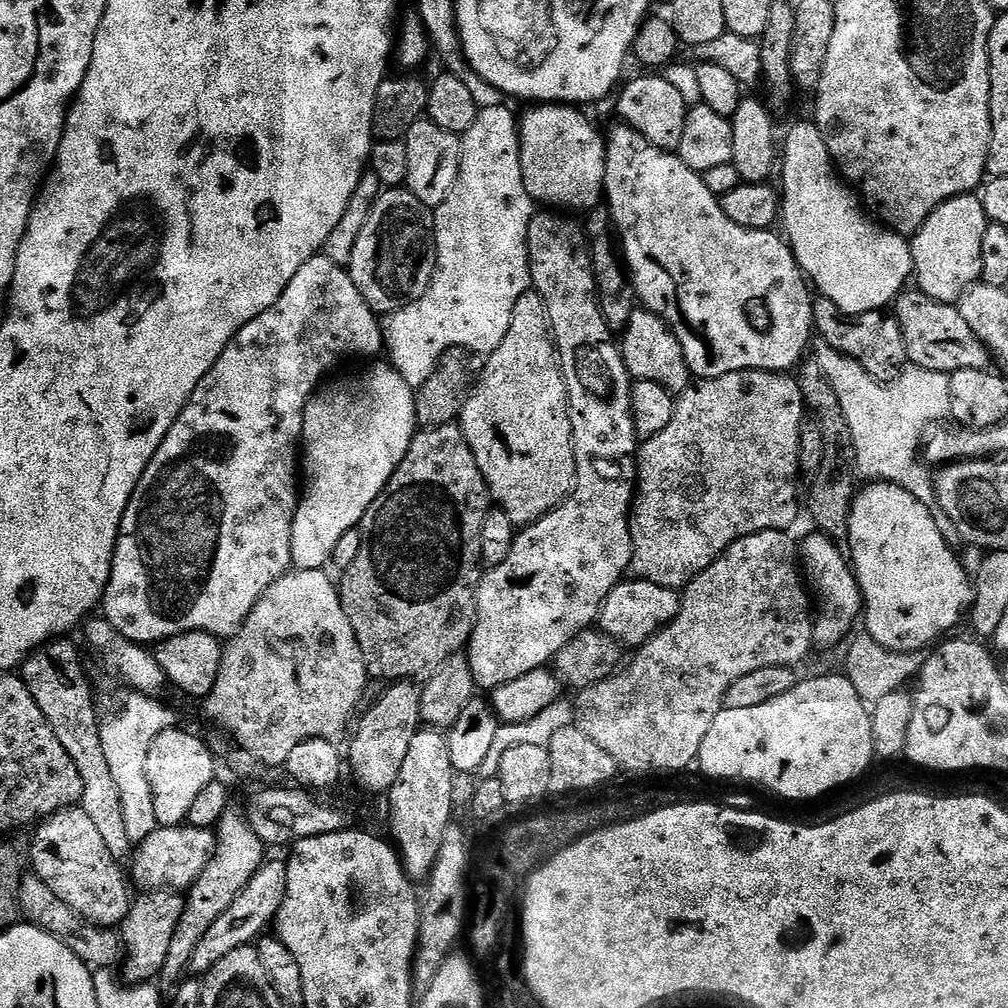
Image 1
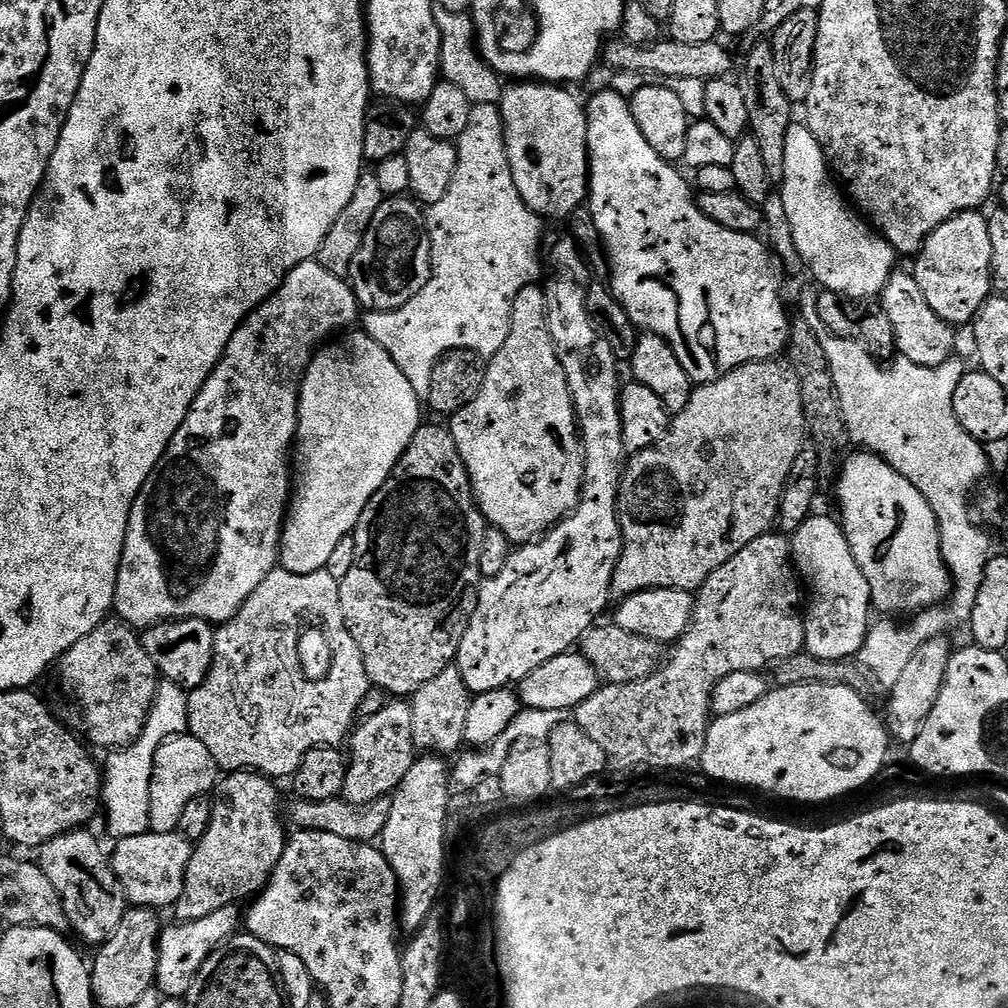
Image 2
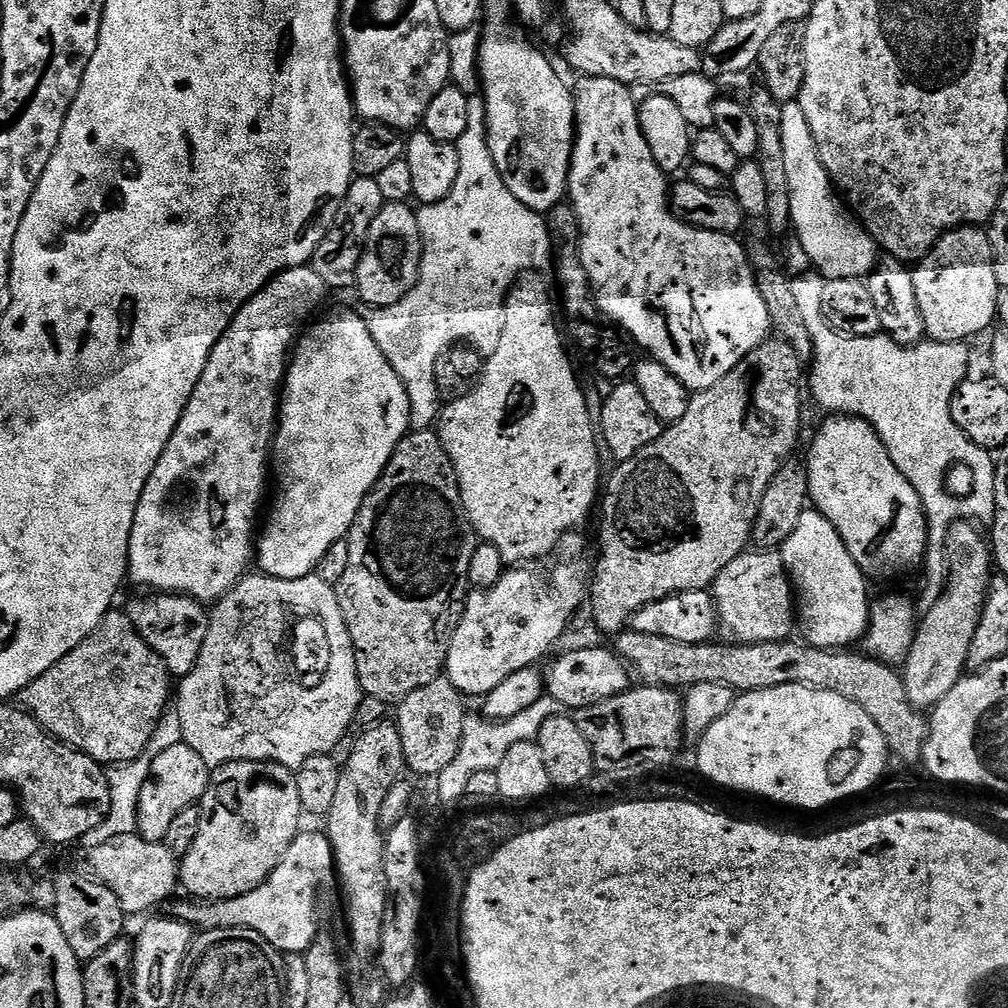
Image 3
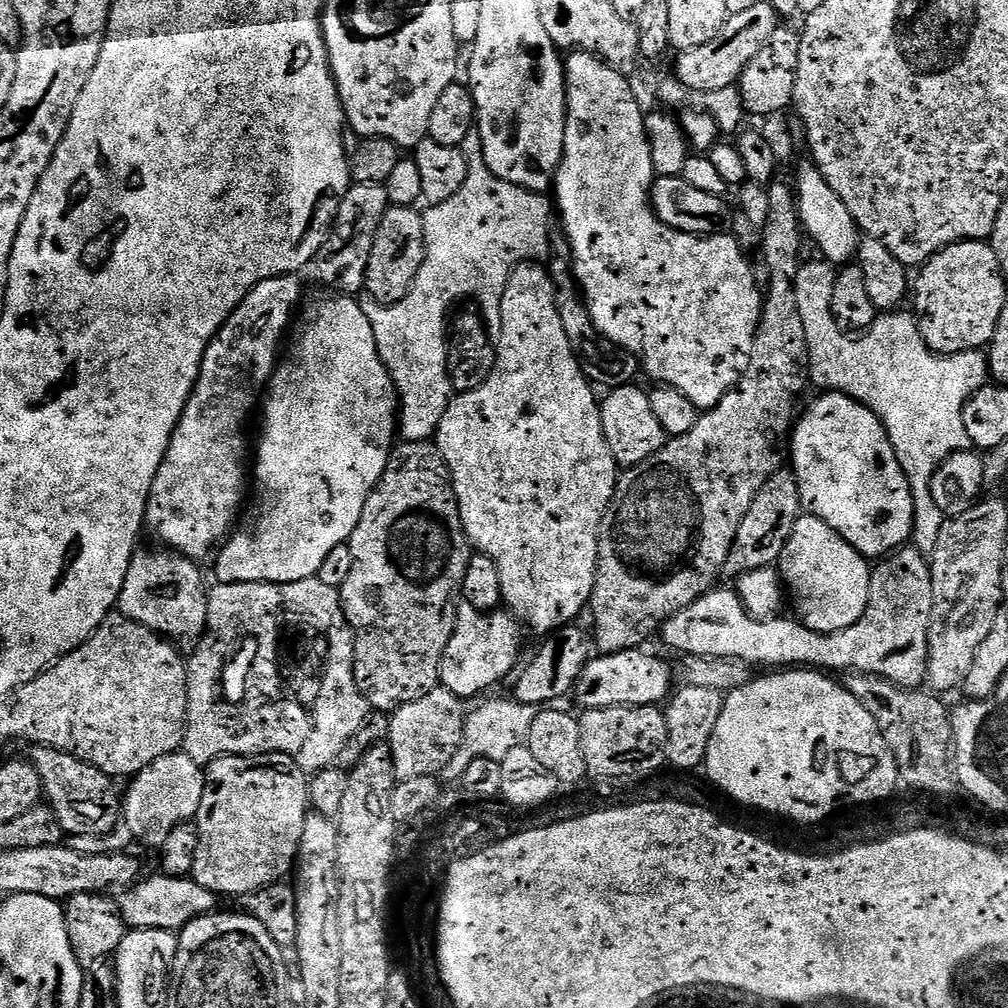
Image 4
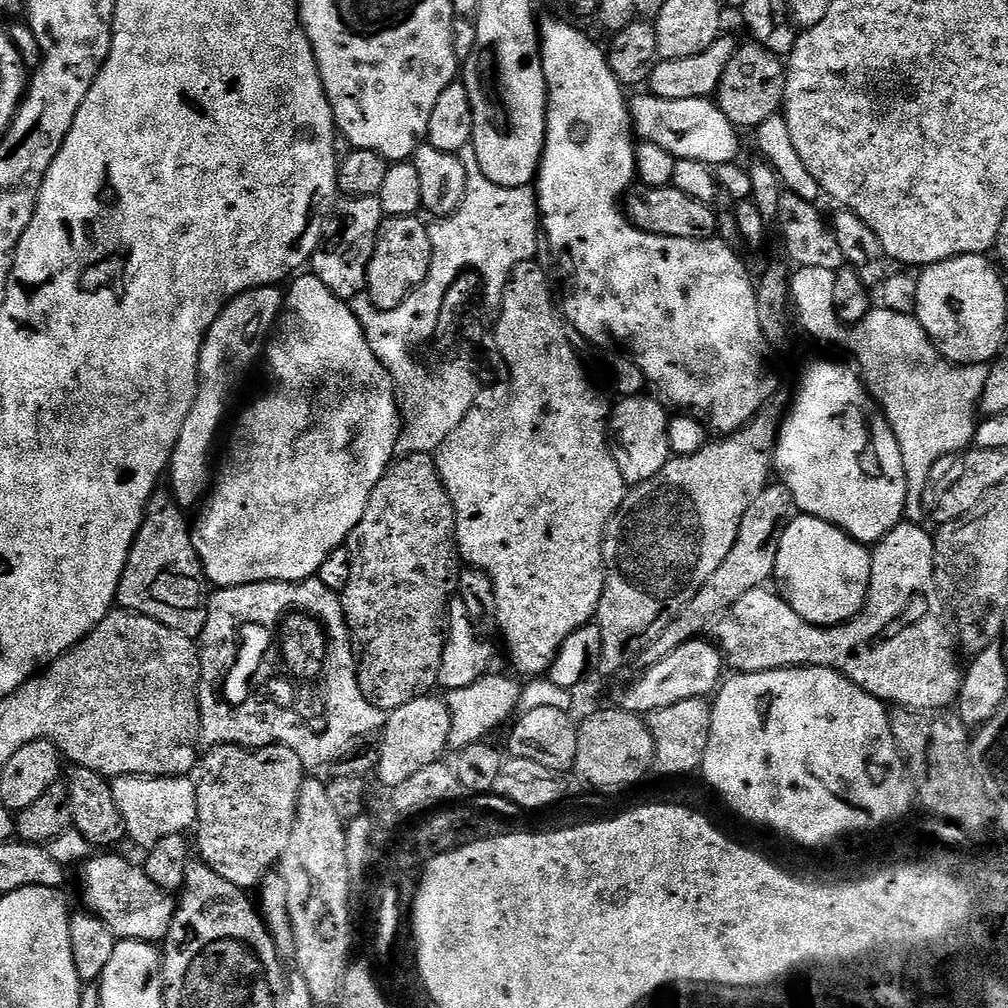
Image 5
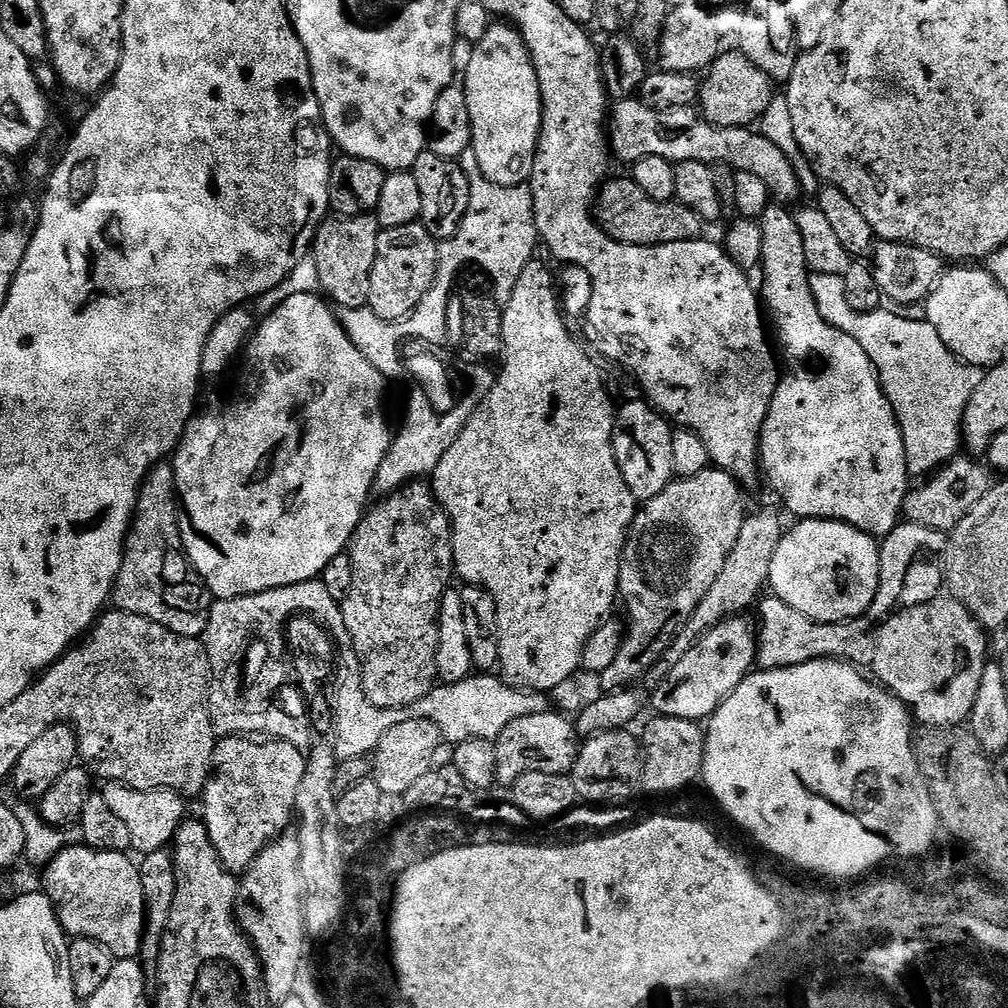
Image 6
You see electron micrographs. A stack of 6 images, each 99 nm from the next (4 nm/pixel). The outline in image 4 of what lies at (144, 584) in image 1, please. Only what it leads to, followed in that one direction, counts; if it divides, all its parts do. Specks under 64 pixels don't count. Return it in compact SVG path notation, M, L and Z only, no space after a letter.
M289 274L258 282L258 286L254 286L250 294L242 298L240 305L233 310L216 337L208 343L208 349L200 363L196 385L186 402L186 410L182 410L182 418L170 438L166 458L162 466L158 466L158 474L154 478L154 486L148 499L147 531L152 531L163 547L181 552L191 560L204 562L208 555L209 559L233 531L232 523L236 520L236 511L239 510L240 499L244 496L244 440L240 437L240 431L243 430L248 415L255 408L257 411L262 393L276 370L278 353L281 351L280 339L283 338L288 323L289 328L293 323L294 313L297 311L296 303L300 300L300 278L299 275Z

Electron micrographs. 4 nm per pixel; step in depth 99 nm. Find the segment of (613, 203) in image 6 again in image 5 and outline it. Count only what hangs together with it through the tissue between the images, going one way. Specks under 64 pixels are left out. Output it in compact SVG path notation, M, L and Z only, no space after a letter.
M639 182L633 183L622 201L622 211L635 228L650 234L691 240L711 240L716 236L715 207L690 198L690 194L682 194L682 190L678 190L672 184L650 186Z

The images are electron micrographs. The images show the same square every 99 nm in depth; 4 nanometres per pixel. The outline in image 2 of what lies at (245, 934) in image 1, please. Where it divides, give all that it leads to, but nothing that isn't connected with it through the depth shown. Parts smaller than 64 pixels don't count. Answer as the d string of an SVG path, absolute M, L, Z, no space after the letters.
M235 904L222 910L214 910L214 914L206 914L206 918L172 922L172 925L161 931L158 941L158 964L156 966L156 983L159 995L164 998L187 997L190 986L194 982L196 972L206 962L206 958L224 941L237 935L242 924L242 912Z

